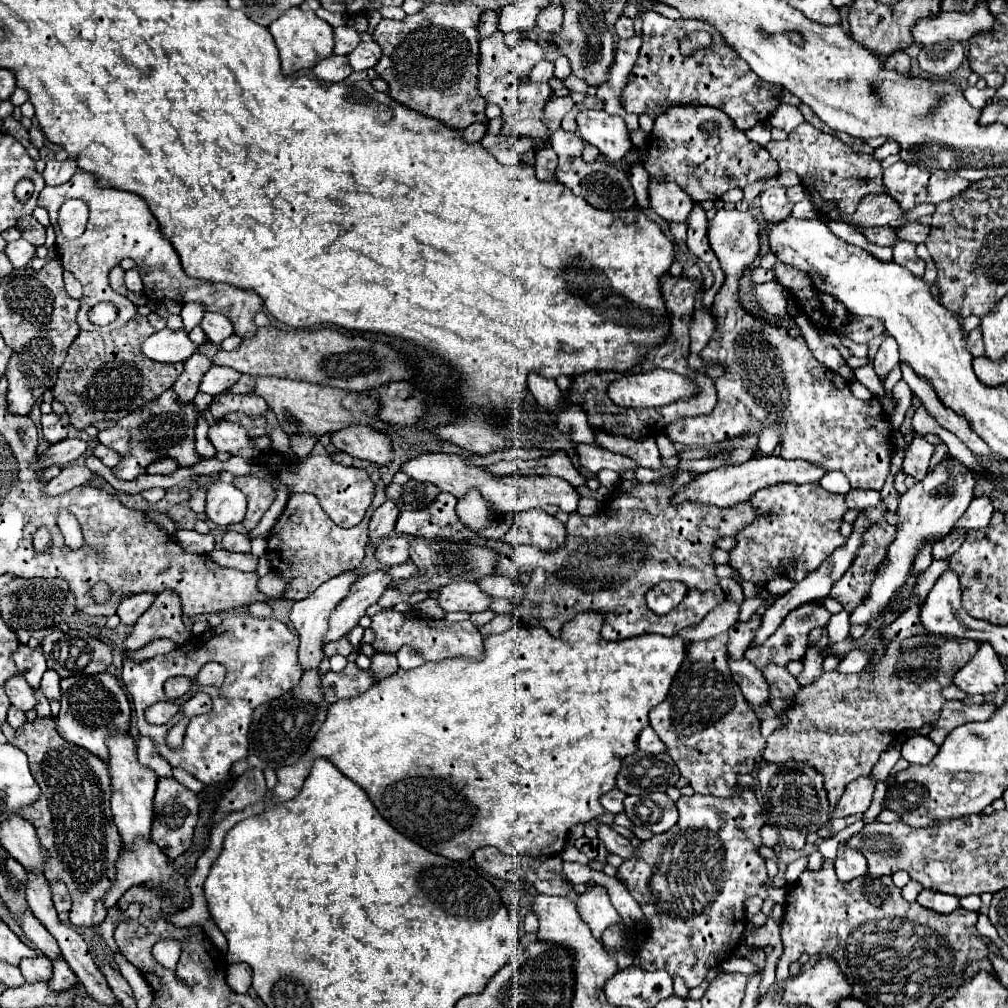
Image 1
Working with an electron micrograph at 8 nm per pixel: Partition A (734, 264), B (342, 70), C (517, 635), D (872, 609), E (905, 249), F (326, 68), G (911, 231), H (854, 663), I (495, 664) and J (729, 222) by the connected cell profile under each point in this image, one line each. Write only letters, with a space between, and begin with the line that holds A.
A J
B F
C I
D
E
G
H

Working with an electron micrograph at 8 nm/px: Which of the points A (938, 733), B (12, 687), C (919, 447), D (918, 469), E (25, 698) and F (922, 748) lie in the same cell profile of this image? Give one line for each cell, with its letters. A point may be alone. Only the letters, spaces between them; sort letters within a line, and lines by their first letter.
A
B E
C D
F

